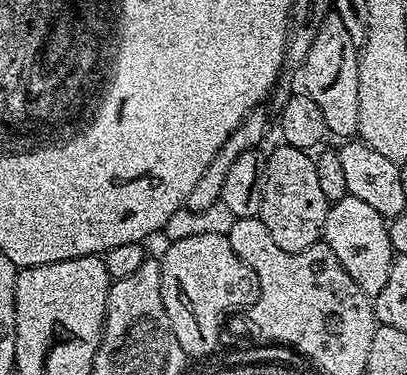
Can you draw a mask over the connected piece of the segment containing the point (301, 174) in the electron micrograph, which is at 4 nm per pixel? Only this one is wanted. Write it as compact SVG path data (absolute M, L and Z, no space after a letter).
M284 142L278 145L273 153L268 153L265 161L263 202L259 218L263 226L267 226L267 234L271 234L271 242L275 242L279 250L302 252L322 239L325 216L331 201L319 186L316 159L304 148L292 148Z

